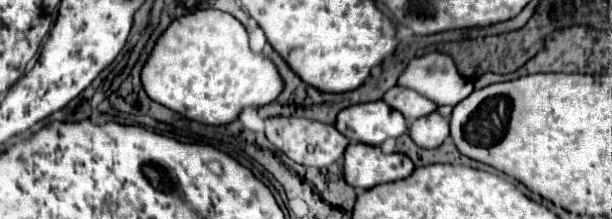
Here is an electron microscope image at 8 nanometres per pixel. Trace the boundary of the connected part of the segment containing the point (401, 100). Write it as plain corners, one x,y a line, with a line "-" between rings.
393,86
385,96
383,100
395,108
397,112
401,112
407,120
407,124
415,122
417,118
421,116
427,116
431,112
435,112
435,102
427,100
425,96
419,96
415,90
409,90
409,88
403,88
403,86

